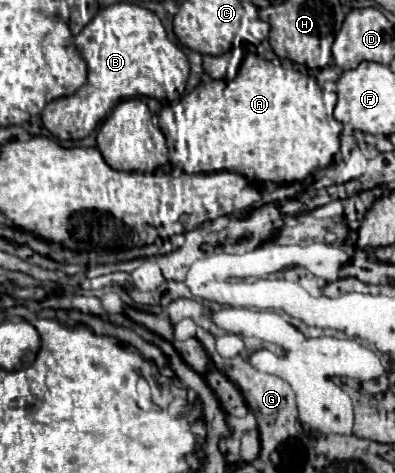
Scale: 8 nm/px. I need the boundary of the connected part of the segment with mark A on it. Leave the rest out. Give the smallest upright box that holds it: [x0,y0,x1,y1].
[160,53,343,182]

